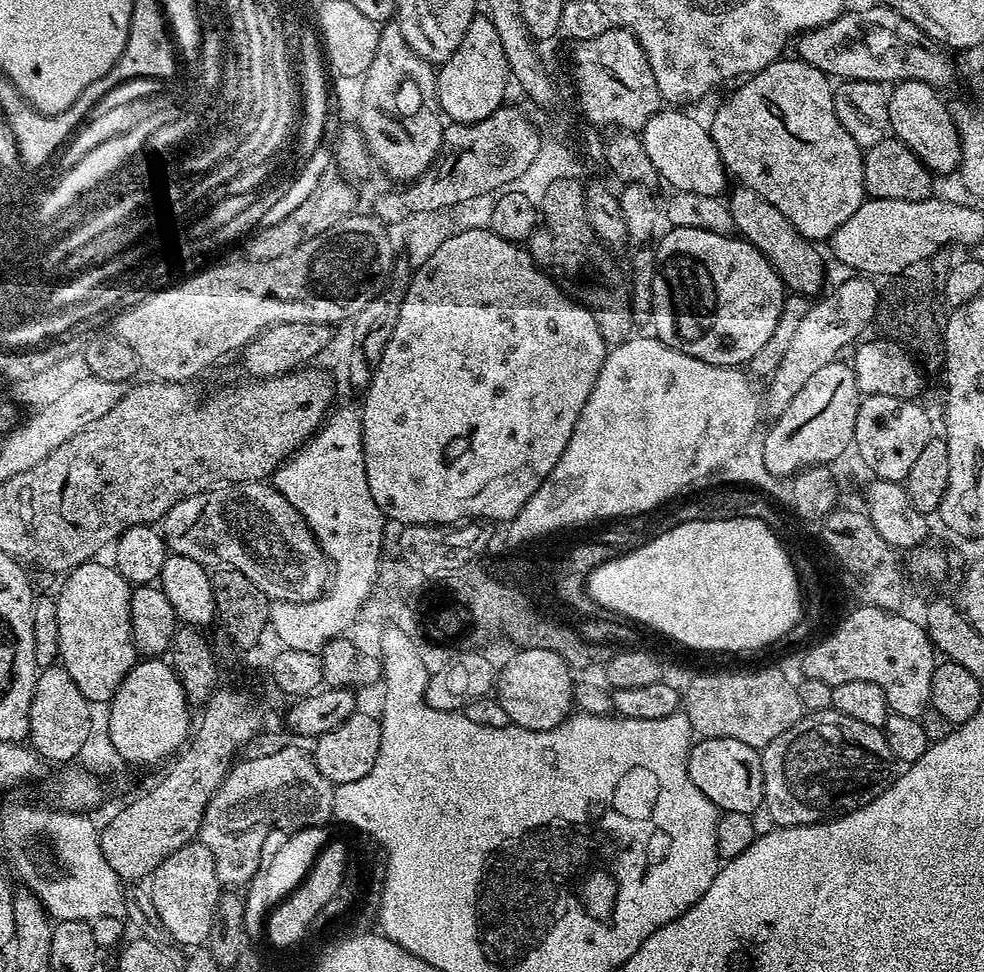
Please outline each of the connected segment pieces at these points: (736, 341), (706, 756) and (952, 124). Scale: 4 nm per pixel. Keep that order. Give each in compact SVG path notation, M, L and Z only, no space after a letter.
M672 228L661 238L660 245L655 245L654 251L656 254L656 273L653 282L650 323L652 322L653 326L656 327L654 335L657 340L682 354L690 354L690 358L698 358L702 362L710 362L711 364L721 364L724 368L747 365L748 361L754 358L754 354L758 354L758 350L762 350L762 346L766 346L766 342L770 342L770 334L774 334L774 326L778 326L778 314L782 314L786 289L772 263L750 241L736 234L723 236L722 234L714 234L710 230Z
M700 738L688 752L690 782L710 798L720 812L737 812L752 816L761 811L764 803L762 762L757 749L746 746L734 738Z
M902 80L888 92L888 123L891 135L901 140L937 177L955 173L960 166L960 135L953 113L948 112L939 91L926 82Z

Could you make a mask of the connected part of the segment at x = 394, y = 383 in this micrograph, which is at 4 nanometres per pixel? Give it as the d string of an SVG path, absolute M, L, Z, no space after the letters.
M488 228L468 229L460 234L454 234L453 237L446 238L438 246L438 250L434 250L433 254L426 262L415 269L412 278L412 284L406 290L405 300L401 304L401 313L398 314L397 325L394 326L393 333L390 334L389 340L382 344L378 352L378 359L375 361L372 370L372 380L369 382L366 391L363 393L364 408L362 407L362 423L364 425L364 465L366 466L366 482L370 482L370 494L374 498L374 502L378 502L378 506L384 511L385 517L389 521L397 520L397 525L407 526L409 524L443 524L445 526L455 526L461 522L471 521L473 518L479 518L481 521L488 520L504 520L503 522L511 522L515 516L522 510L522 506L526 506L526 502L534 494L534 490L538 490L538 486L542 486L544 479L550 474L550 470L554 470L554 466L558 462L558 458L562 458L562 450L566 450L566 446L570 442L570 434L574 434L574 426L580 417L582 406L586 406L586 402L590 398L590 390L594 390L594 382L598 378L598 374L604 365L604 357L606 355L606 342L602 338L602 334L598 330L598 322L594 322L594 314L589 308L583 304L576 303L555 279L548 277L549 273L543 268L537 268L536 263L532 260L532 255L528 253L527 247L521 246L517 241L507 240L498 234L494 234Z

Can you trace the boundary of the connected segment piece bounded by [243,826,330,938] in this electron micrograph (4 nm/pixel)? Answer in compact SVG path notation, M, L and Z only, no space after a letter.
M324 826L318 828L298 828L295 832L285 835L283 839L281 839L284 841L277 846L276 853L274 853L273 856L271 853L271 855L261 863L259 870L254 874L254 878L248 881L246 885L248 894L246 893L243 897L245 906L245 930L249 937L253 938L253 936L258 935L259 932L261 935L261 933L265 931L268 913L271 912L280 901L287 898L289 894L304 881L306 874L312 868L312 863L316 861L320 851L328 845L330 839L330 833L327 832L328 830L329 829Z

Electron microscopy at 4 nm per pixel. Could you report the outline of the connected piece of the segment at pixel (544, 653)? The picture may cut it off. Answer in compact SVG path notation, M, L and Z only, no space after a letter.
M519 649L512 654L499 669L494 685L494 698L506 710L509 721L517 728L537 732L567 720L574 708L574 672L566 661L551 650Z

